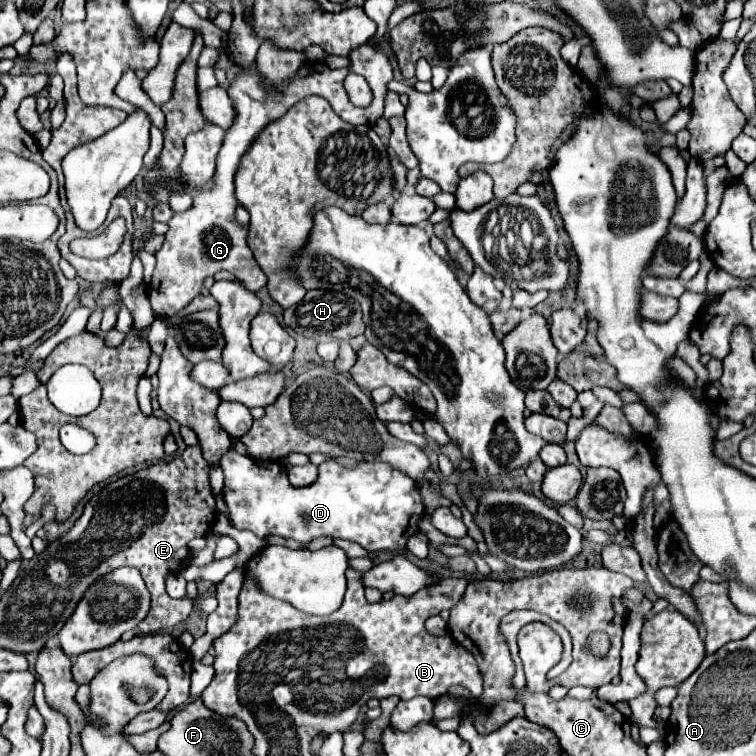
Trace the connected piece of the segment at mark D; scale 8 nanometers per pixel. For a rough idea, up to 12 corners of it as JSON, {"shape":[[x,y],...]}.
{"shape":[[220,459],[232,525],[262,539],[340,537],[400,551],[424,515],[384,463]]}

